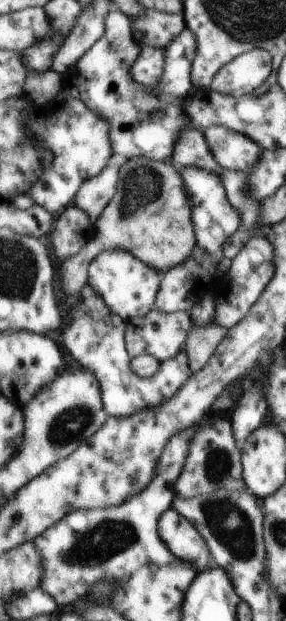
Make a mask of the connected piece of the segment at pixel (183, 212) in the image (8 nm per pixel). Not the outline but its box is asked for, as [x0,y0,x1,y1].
[60,156,196,301]

